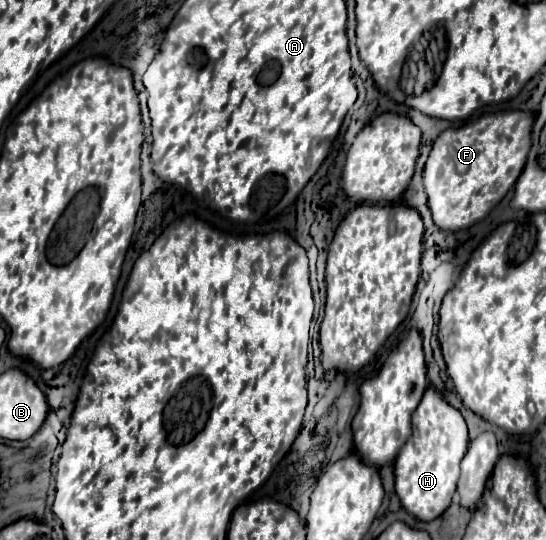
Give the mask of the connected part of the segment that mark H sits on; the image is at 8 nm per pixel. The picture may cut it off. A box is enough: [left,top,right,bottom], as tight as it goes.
[395,388,467,522]

